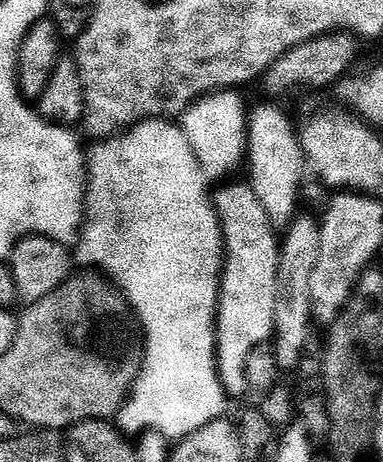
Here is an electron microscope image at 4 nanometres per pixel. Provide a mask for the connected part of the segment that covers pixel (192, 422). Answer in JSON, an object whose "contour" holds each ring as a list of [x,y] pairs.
{"contour":[[[144,119],[138,121],[136,124],[128,126],[124,131],[117,133],[116,135],[109,136],[107,138],[98,140],[97,145],[93,150],[88,150],[87,153],[87,184],[83,189],[83,217],[84,224],[82,224],[79,236],[76,238],[75,246],[77,245],[77,253],[75,249],[75,261],[81,267],[92,267],[94,270],[100,271],[104,276],[108,277],[122,293],[125,294],[125,298],[129,301],[129,306],[133,308],[133,314],[137,317],[139,322],[139,328],[144,337],[143,345],[143,356],[141,359],[141,368],[138,369],[136,377],[133,378],[131,382],[131,388],[129,391],[129,396],[125,398],[119,412],[116,414],[115,421],[119,426],[120,432],[125,435],[140,434],[142,431],[147,429],[155,429],[158,433],[162,433],[167,438],[170,439],[180,439],[186,437],[187,434],[192,433],[198,425],[204,425],[207,421],[214,421],[222,416],[221,413],[225,409],[225,401],[227,402],[227,394],[225,388],[221,386],[221,376],[217,373],[217,297],[221,294],[221,275],[223,272],[223,266],[225,263],[225,237],[221,234],[221,221],[217,217],[217,206],[215,204],[214,198],[211,196],[211,189],[209,193],[209,187],[211,187],[210,182],[206,180],[203,171],[200,169],[199,159],[195,157],[195,152],[192,151],[191,146],[187,141],[187,137],[184,135],[184,131],[180,124],[174,123],[169,119]]]}

